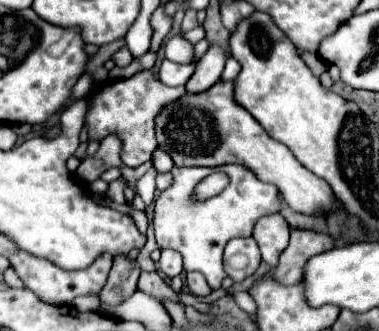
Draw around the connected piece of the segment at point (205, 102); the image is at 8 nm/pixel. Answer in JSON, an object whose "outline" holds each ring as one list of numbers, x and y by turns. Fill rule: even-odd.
{"outline":[[218,80,208,92,186,92,180,100,166,104,160,116,156,116,156,140,158,148,168,152,176,166,222,166,236,162,252,168,262,182,278,186,280,196,296,212,322,214,340,208,326,180,308,172,284,144,272,140,252,114,234,100,234,82]]}

